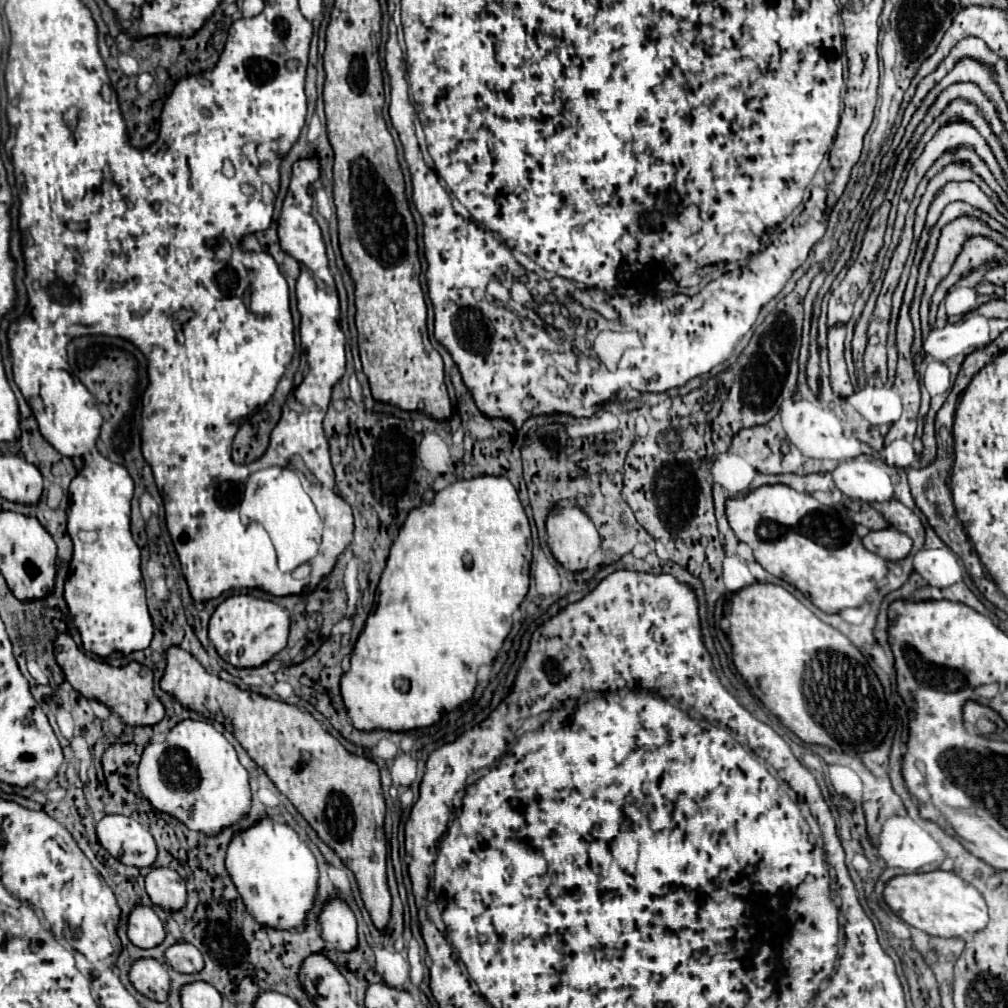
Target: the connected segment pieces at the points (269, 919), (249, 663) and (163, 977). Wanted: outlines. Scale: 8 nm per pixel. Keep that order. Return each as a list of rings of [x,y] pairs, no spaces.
[[[260,820],[246,832],[238,832],[226,854],[226,870],[244,900],[248,914],[266,928],[302,930],[318,892],[318,868],[310,848],[284,822]]]
[[[238,594],[226,598],[212,614],[208,624],[208,638],[222,660],[236,668],[256,668],[270,662],[288,640],[290,616],[272,600]]]
[[[152,958],[136,960],[130,968],[130,980],[134,988],[146,998],[156,1002],[166,1002],[170,992],[170,978],[160,962]]]

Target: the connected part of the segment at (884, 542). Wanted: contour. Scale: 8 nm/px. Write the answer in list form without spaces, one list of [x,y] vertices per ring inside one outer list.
[[[892,526],[884,528],[884,530],[870,530],[862,538],[862,544],[866,550],[870,550],[872,554],[876,554],[884,560],[900,560],[900,558],[908,556],[908,552],[912,548],[912,540]]]

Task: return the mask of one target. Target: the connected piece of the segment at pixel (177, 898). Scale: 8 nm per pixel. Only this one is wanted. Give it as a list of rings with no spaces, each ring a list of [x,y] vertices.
[[[154,868],[146,876],[146,892],[152,904],[164,910],[182,910],[186,906],[186,884],[170,868]]]

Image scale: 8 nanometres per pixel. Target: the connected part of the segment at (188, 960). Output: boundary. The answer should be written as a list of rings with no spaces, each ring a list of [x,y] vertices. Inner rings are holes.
[[[178,942],[166,950],[166,962],[176,970],[184,974],[194,974],[204,968],[204,958],[198,948],[186,942]]]

